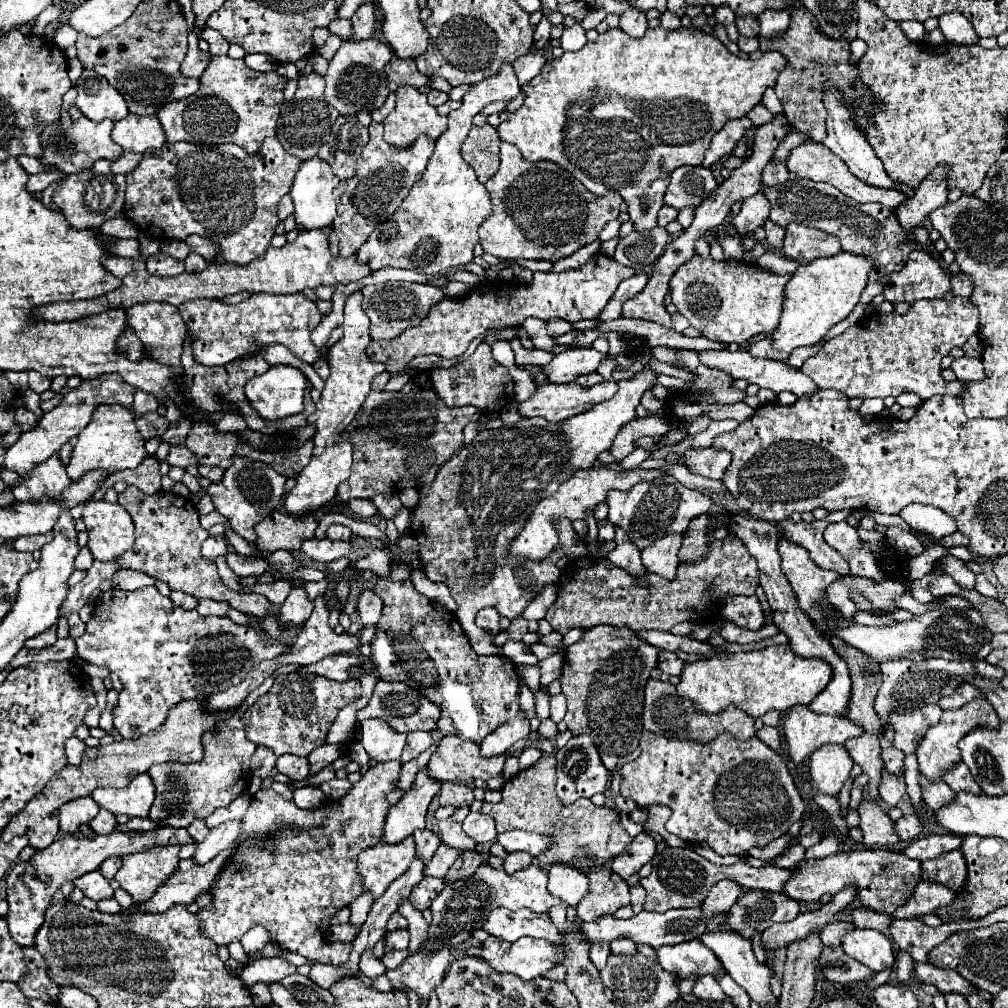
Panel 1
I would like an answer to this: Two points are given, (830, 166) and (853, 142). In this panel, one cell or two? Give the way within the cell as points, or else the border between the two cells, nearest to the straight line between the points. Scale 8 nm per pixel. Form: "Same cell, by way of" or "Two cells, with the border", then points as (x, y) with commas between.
Two cells, with the border (823, 143), (831, 152), (838, 156), (838, 159), (843, 160), (844, 165), (849, 167), (852, 175), (857, 176), (857, 178), (871, 186), (885, 189)

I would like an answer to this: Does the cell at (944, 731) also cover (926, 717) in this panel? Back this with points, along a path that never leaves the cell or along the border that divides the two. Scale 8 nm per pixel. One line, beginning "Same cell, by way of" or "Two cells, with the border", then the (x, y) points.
Two cells, with the border (915, 753), (919, 740), (922, 740), (927, 735), (929, 728), (939, 723), (944, 711)

